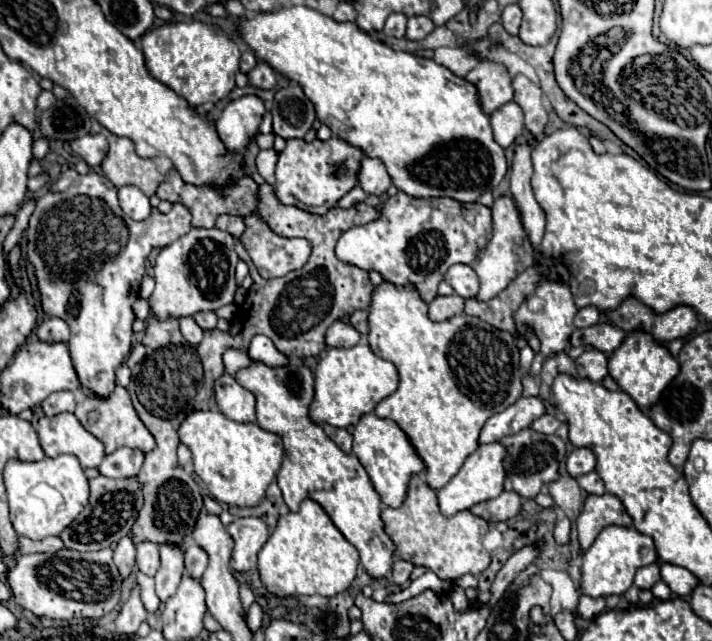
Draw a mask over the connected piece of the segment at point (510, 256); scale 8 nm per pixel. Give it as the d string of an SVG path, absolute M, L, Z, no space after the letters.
M500 196L494 200L492 206L492 220L494 220L494 232L492 238L486 246L486 250L482 252L482 256L478 258L474 272L480 278L480 292L478 292L478 300L490 300L494 298L498 292L502 292L520 272L524 272L528 266L532 266L536 262L536 248L532 246L524 226L522 226L522 218L516 206L516 200L512 196Z

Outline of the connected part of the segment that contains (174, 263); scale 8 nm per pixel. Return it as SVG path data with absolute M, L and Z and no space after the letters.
M192 228L188 234L162 248L154 262L156 288L150 296L150 308L156 318L194 316L200 310L218 310L232 304L236 292L234 270L238 264L232 234L220 228Z

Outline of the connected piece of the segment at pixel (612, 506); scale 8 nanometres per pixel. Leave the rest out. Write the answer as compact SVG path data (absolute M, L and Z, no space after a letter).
M590 494L584 502L584 510L580 512L576 526L582 550L588 550L596 536L610 524L618 526L632 526L632 518L626 512L624 504L614 494Z

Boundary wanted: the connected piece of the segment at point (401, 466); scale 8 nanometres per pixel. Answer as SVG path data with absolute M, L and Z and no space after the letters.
M374 412L364 414L360 422L354 428L354 444L352 444L352 454L360 460L364 470L370 476L370 482L374 490L380 494L382 502L390 508L396 508L404 502L406 498L406 488L408 480L412 474L424 470L424 462L408 442L406 434L400 430L400 426L394 420L388 418L378 418Z

